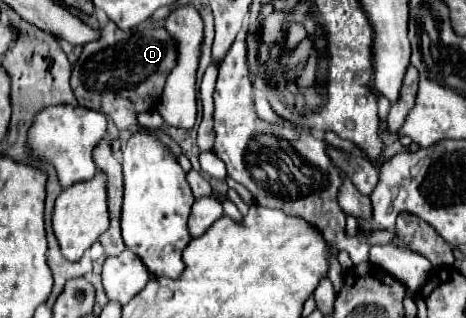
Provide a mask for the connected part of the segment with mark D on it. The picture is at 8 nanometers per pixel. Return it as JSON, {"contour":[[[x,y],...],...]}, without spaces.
{"contour":[[[108,20],[102,28],[102,38],[98,38],[98,42],[88,42],[82,48],[70,84],[80,106],[102,110],[112,118],[118,130],[128,130],[128,124],[136,124],[140,112],[152,112],[158,108],[164,82],[176,66],[176,58],[176,42],[164,26],[148,22],[134,30],[120,30]]]}

